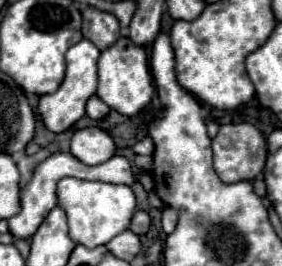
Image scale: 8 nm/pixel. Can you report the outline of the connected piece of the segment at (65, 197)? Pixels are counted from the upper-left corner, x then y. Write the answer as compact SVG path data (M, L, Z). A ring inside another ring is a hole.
M63 178L57 184L57 198L61 208L67 212L71 240L75 244L83 244L85 248L107 244L117 234L125 232L135 214L135 194L129 186L89 182L79 178Z

